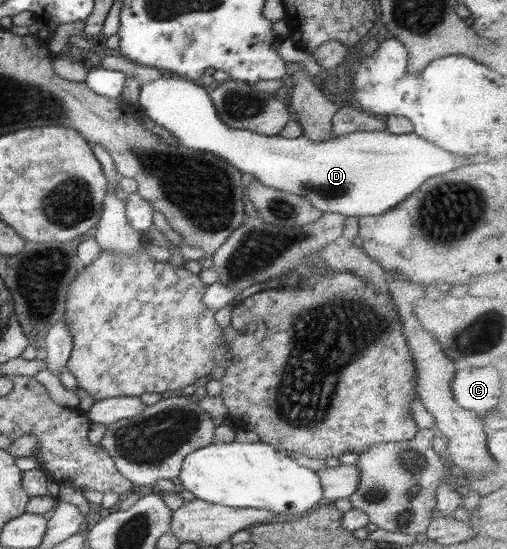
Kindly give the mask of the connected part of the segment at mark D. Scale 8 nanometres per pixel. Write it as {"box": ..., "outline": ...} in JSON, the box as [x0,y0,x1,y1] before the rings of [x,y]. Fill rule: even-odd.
{"box":[139,75,464,217],"outline":[[[162,75],[152,82],[146,82],[139,87],[139,106],[144,119],[150,127],[163,127],[170,132],[178,143],[190,149],[208,151],[227,161],[232,167],[242,173],[250,173],[267,188],[274,188],[287,194],[305,197],[321,212],[339,213],[346,217],[380,216],[400,201],[406,195],[414,193],[424,181],[436,175],[444,175],[460,165],[464,165],[464,157],[452,155],[449,151],[418,137],[413,132],[406,134],[392,134],[384,131],[354,131],[348,135],[331,137],[324,141],[311,141],[300,136],[286,139],[278,135],[266,137],[246,130],[236,130],[226,127],[216,117],[216,110],[210,101],[208,93],[182,79],[172,79]]]}

